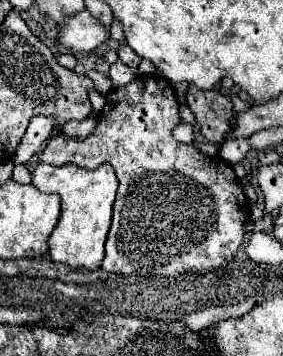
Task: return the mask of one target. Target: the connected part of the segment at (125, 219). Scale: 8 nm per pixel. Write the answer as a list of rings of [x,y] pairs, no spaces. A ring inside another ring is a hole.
[[[139,75],[125,87],[111,89],[105,99],[107,103],[97,117],[97,127],[89,137],[73,139],[63,131],[57,131],[41,153],[41,161],[49,165],[75,163],[85,169],[95,169],[101,163],[113,165],[119,189],[101,269],[123,275],[171,277],[185,271],[213,271],[223,267],[223,263],[227,263],[243,243],[243,225],[249,217],[247,197],[243,195],[233,167],[221,157],[207,157],[193,145],[179,143],[171,135],[171,131],[181,123],[181,115],[175,91],[167,79]]]

